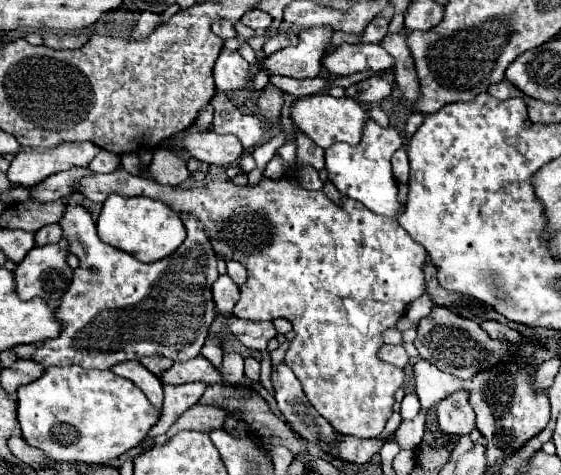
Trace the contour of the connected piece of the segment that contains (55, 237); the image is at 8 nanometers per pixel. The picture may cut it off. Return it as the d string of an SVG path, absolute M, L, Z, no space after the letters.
M49 224L43 226L39 232L35 232L35 242L37 246L45 246L45 244L57 244L61 240L61 228L57 224Z

